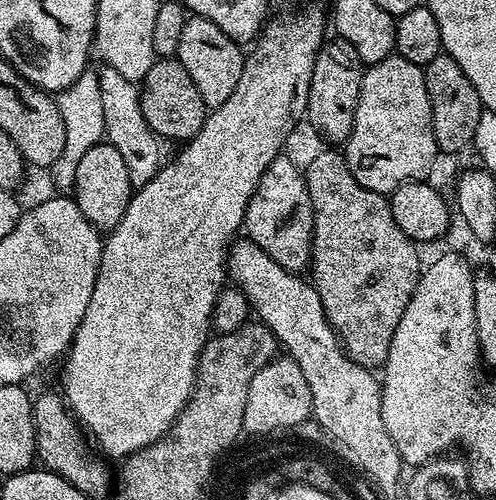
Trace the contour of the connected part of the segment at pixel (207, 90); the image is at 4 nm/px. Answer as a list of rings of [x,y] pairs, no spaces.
[[[197,16],[187,17],[184,28],[180,31],[176,57],[180,64],[184,64],[184,72],[192,76],[192,84],[196,84],[196,92],[200,92],[207,107],[213,108],[224,104],[224,100],[228,100],[228,96],[236,92],[244,61],[244,50],[233,38],[220,32],[220,28],[212,24],[212,20]]]

